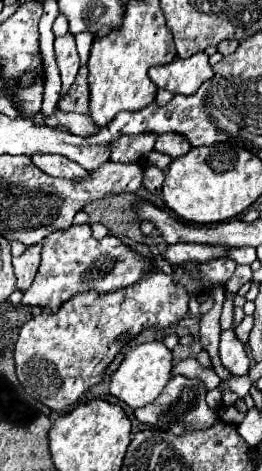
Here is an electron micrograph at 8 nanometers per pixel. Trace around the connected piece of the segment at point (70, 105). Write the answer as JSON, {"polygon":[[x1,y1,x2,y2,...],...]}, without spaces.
{"polygon":[[86,65,80,67,76,81,72,83,70,91,64,97,60,97,60,101,56,103,56,109,64,111,64,113,88,111,88,67]]}

